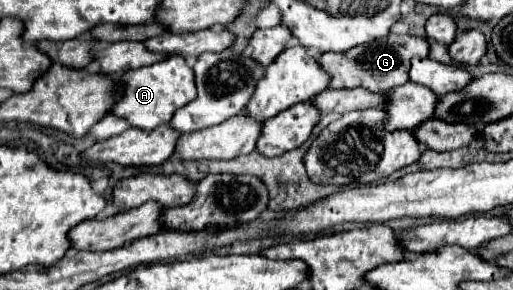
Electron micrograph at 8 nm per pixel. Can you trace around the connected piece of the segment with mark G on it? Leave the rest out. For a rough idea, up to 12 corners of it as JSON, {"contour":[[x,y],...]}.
{"contour":[[394,36],[318,54],[330,88],[386,94],[428,42]]}

